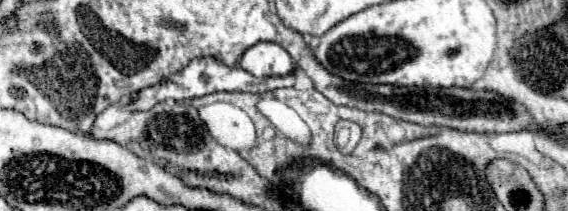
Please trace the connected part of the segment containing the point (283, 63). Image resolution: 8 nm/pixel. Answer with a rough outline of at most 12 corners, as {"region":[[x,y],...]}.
{"region":[[277,43],[249,47],[239,65],[255,77],[287,75],[295,69]]}

